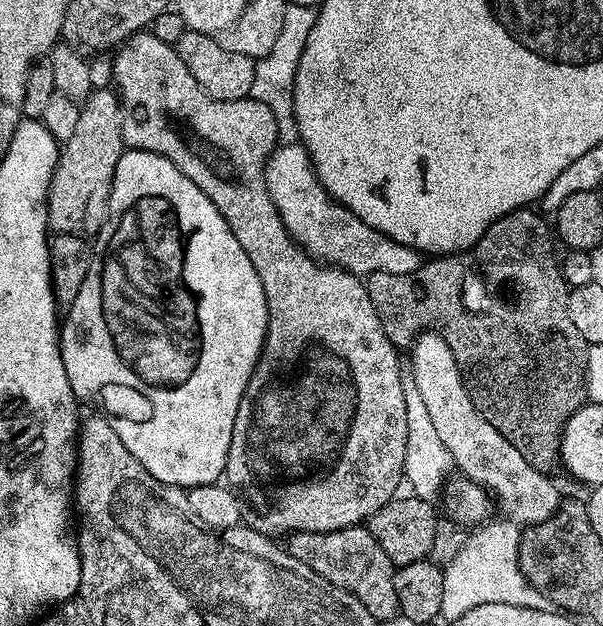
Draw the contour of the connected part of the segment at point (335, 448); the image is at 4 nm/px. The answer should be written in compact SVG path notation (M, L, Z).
M141 31L132 34L115 50L116 57L111 58L114 89L120 99L122 110L122 139L130 149L141 149L162 155L207 195L218 207L222 219L234 231L234 239L242 243L242 251L250 255L250 263L254 263L254 271L258 271L258 279L262 279L262 291L266 295L266 339L256 364L256 370L250 375L250 383L242 395L242 403L238 403L238 415L234 419L234 435L230 439L228 462L224 468L226 481L240 499L240 516L243 524L251 529L258 530L273 539L283 538L289 533L314 531L338 531L360 527L379 511L387 501L397 496L400 483L405 480L404 460L406 459L406 400L402 393L404 377L400 373L400 357L397 346L386 339L386 331L382 331L382 323L378 319L378 311L374 311L374 303L370 303L368 286L355 273L348 273L323 264L312 257L286 231L270 195L266 191L264 182L264 165L268 156L278 144L276 121L265 103L256 102L250 96L233 101L216 101L205 93L203 87L190 75L186 63L176 54L175 48L168 45L160 37L155 37L152 31Z

